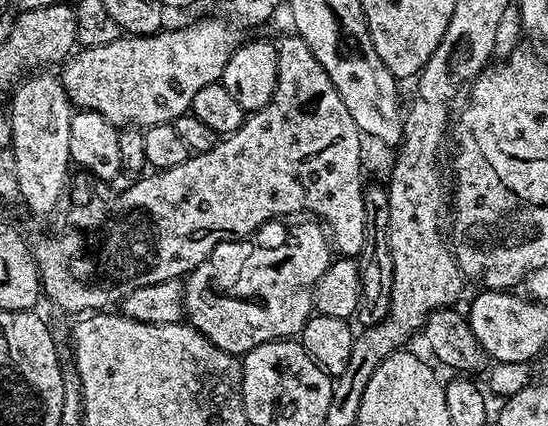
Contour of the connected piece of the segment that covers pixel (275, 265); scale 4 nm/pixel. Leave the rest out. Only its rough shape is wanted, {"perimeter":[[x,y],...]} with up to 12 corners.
{"perimeter":[[268,221],[185,276],[183,309],[242,357],[295,337],[333,261],[320,224]]}

